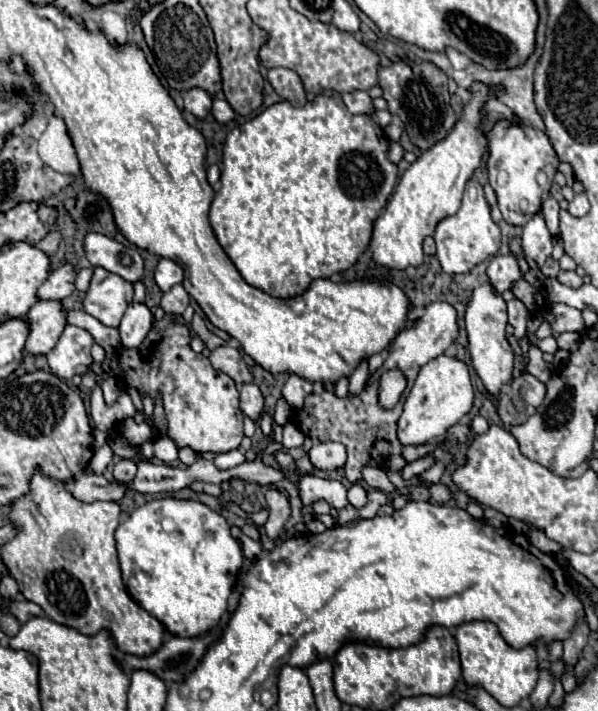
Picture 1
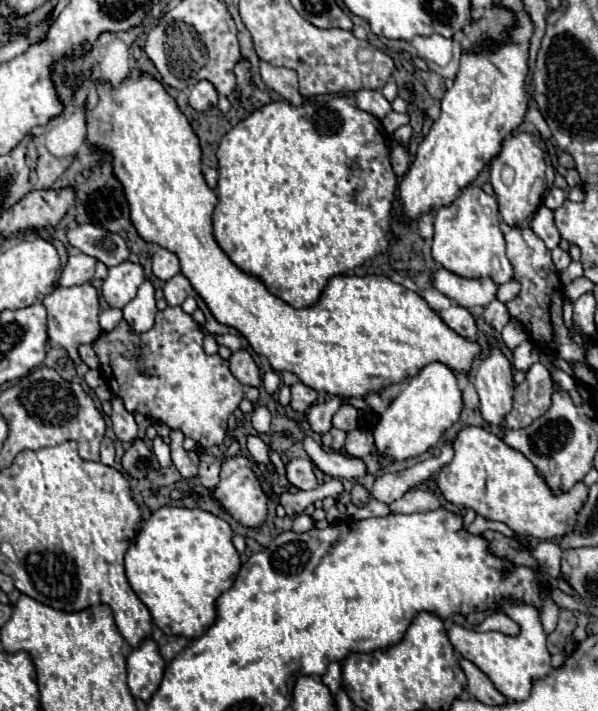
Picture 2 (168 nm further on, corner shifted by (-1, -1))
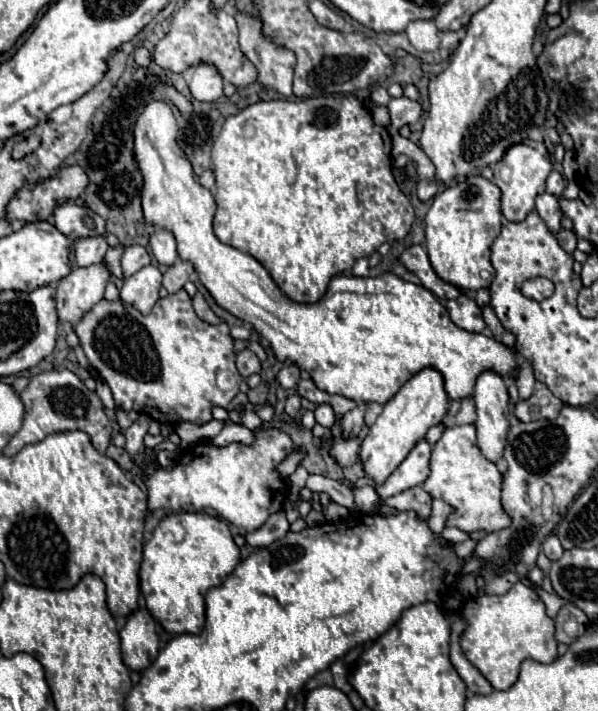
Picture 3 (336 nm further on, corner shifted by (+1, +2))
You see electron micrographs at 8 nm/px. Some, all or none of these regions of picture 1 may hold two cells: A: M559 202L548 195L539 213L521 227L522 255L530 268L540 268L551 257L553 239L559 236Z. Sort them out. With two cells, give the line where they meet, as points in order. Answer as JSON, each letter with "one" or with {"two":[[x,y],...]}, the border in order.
{"A":{"two":[[539,213],[545,223],[545,227],[553,238]]}}

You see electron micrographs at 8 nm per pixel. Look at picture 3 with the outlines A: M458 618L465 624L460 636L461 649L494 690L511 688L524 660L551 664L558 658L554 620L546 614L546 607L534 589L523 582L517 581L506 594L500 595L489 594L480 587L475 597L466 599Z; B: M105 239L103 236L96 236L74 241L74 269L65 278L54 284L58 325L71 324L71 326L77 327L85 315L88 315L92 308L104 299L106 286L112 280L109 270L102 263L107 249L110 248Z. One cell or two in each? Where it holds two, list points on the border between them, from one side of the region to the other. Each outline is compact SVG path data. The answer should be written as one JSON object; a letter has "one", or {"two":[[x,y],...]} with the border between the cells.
{"A":"one","B":{"two":[[101,263],[87,266],[74,267]]}}

